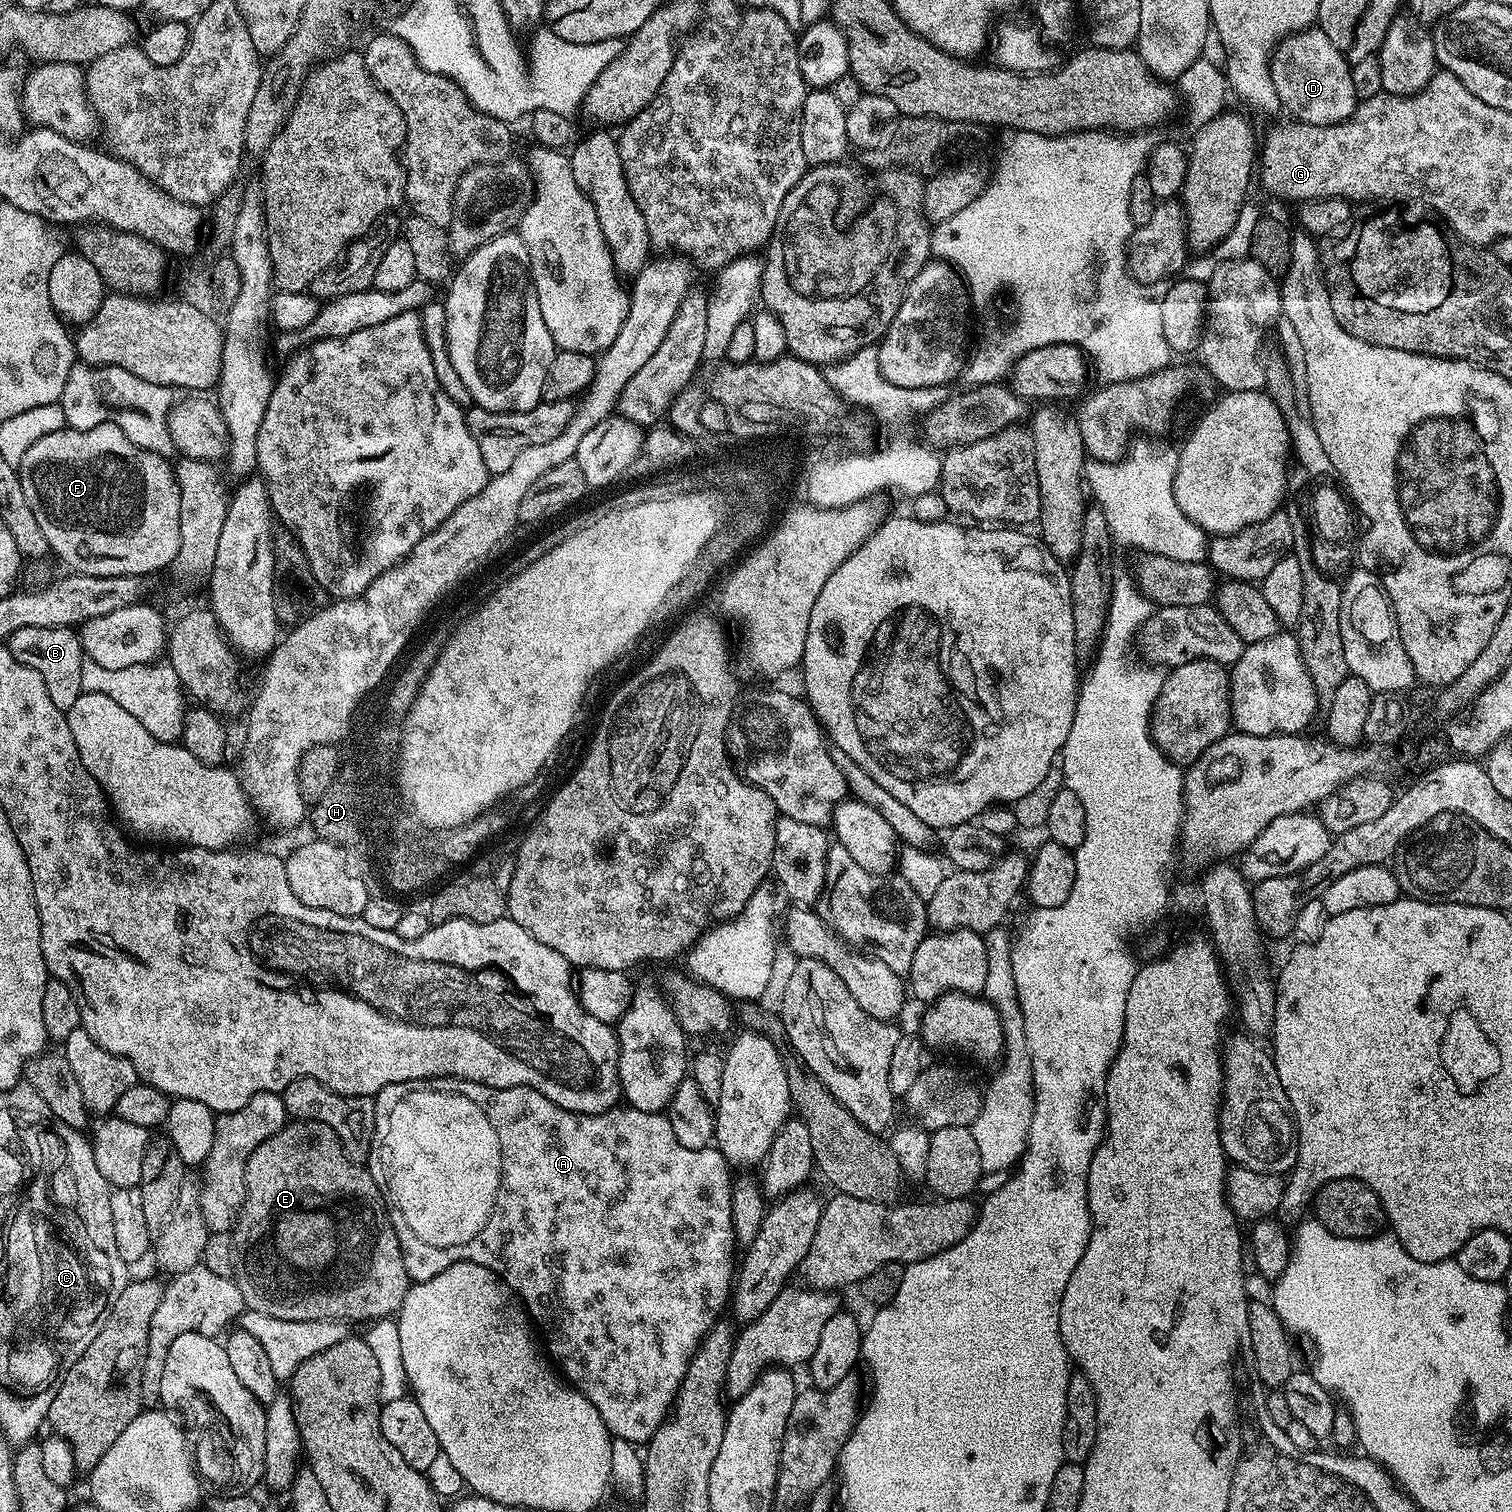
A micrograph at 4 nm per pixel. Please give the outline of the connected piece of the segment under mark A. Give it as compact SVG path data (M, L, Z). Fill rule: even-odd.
M472 1082L464 1086L455 1086L455 1093L465 1095L476 1102L498 1134L498 1143L501 1146L500 1188L497 1190L496 1204L485 1228L464 1245L449 1248L430 1246L429 1243L422 1242L406 1224L406 1219L399 1212L398 1204L387 1202L390 1226L394 1226L394 1234L398 1234L398 1246L402 1250L402 1262L409 1281L418 1284L426 1282L434 1278L434 1274L442 1274L442 1270L446 1270L451 1264L457 1264L460 1260L486 1264L497 1274L507 1274L508 1285L520 1297L535 1327L539 1331L540 1328L544 1331L543 1343L546 1345L547 1355L558 1365L567 1383L582 1393L594 1406L594 1410L598 1410L598 1414L602 1414L602 1422L615 1439L625 1440L637 1446L647 1445L653 1434L663 1426L664 1421L669 1419L680 1383L692 1361L692 1355L700 1348L704 1335L721 1319L720 1311L723 1308L725 1311L734 1287L732 1255L735 1254L736 1248L738 1249L738 1241L736 1227L732 1221L734 1176L728 1173L730 1171L728 1159L715 1146L707 1148L682 1146L682 1142L678 1142L674 1135L674 1126L670 1126L667 1115L659 1112L643 1112L631 1106L617 1106L611 1108L609 1112L587 1116L550 1102L550 1098L538 1094L538 1090L530 1086L491 1088L485 1084Z

